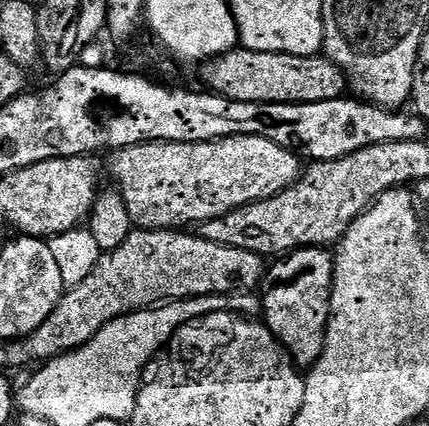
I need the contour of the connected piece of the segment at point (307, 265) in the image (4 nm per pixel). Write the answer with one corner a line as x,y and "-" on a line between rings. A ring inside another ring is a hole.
326,248
297,249
269,269
267,294
261,297
261,317
271,334
291,353
295,364
310,367
323,354
331,314
335,258
-
271,281
271,286
270,285

